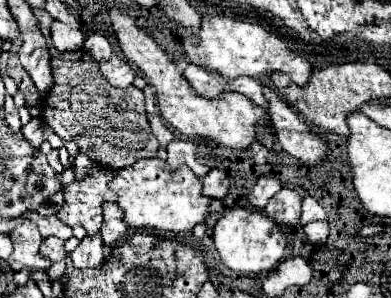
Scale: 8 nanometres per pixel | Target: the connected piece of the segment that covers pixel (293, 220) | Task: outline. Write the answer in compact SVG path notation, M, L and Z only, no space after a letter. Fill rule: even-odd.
M282 188L270 198L264 212L282 226L296 226L300 222L300 202L302 198L298 196L298 192Z

